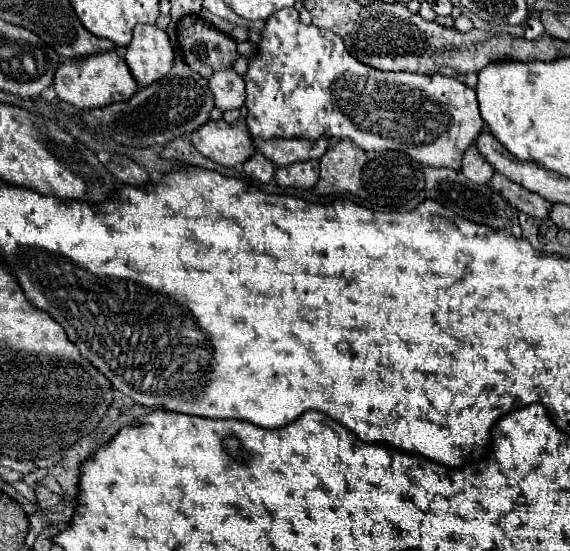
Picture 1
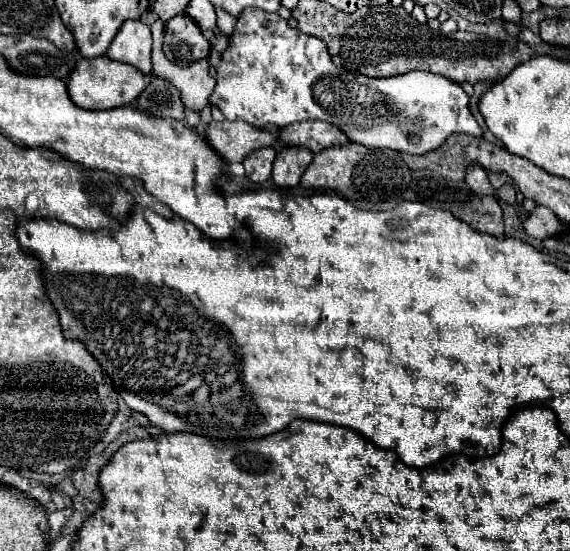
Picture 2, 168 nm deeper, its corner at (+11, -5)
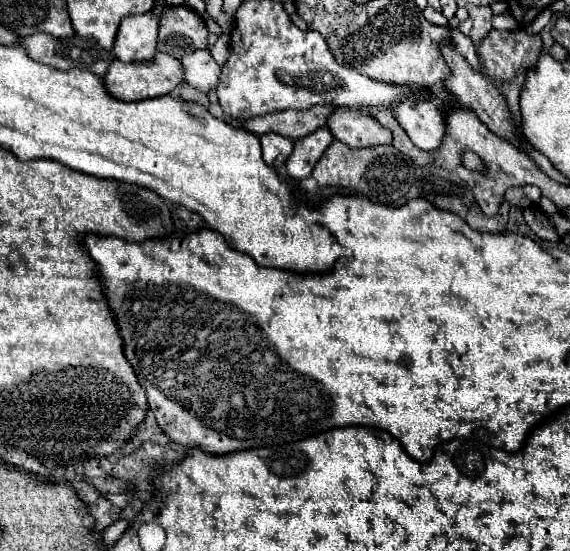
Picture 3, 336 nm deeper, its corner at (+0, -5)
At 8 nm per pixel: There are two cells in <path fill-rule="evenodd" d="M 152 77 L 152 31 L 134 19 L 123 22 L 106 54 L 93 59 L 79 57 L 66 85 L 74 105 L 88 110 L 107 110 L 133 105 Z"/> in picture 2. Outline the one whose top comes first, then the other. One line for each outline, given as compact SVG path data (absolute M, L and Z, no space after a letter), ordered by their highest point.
M140 20L123 22L107 49L107 57L152 73L152 31Z
M103 54L93 59L79 57L75 69L66 79L66 85L74 105L88 110L107 110L133 105L152 77L153 72L146 75L134 66L114 61Z

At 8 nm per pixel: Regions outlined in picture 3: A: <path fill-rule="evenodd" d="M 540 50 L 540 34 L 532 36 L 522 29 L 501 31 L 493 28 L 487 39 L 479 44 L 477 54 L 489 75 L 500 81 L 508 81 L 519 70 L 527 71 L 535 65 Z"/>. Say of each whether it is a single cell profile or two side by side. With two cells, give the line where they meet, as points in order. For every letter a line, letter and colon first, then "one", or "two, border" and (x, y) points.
A: one

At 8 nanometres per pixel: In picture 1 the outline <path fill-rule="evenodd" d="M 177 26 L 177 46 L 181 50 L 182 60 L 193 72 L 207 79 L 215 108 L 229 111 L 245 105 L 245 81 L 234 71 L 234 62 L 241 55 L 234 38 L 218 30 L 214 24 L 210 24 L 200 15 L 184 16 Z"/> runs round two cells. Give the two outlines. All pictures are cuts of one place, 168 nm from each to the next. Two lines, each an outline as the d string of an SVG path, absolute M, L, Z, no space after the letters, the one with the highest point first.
M200 15L184 16L177 26L177 46L181 50L182 60L193 72L209 79L213 73L219 72L221 69L234 69L234 62L241 54L238 52L237 42L232 36L221 32L214 24L210 24Z
M221 69L207 79L215 108L223 111L240 109L245 105L245 81L234 69Z

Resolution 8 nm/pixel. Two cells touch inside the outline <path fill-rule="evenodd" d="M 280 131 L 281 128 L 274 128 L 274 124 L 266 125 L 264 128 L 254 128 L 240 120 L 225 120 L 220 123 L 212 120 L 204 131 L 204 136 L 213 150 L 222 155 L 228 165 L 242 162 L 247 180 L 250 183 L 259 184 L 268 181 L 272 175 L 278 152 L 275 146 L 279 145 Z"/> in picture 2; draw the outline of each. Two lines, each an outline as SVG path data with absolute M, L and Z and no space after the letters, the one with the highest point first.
M212 120L204 131L204 136L213 150L231 165L243 162L256 149L279 145L280 131L281 128L274 128L274 124L254 128L240 120L225 120L220 123Z
M270 146L256 149L256 152L251 152L245 157L242 164L250 183L259 184L270 179L277 152L277 147Z

